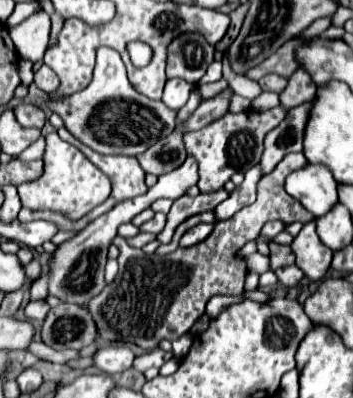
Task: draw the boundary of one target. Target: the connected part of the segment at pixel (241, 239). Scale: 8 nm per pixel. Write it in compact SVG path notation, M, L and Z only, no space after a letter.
M303 153L285 155L283 161L259 181L257 201L243 207L235 213L235 217L217 221L213 233L193 247L179 247L165 257L145 255L141 249L131 247L117 235L113 243L119 249L119 273L107 289L89 301L91 315L99 325L99 337L103 341L123 341L135 343L143 349L155 349L159 339L173 341L187 333L205 313L205 305L213 295L241 295L247 269L243 259L235 259L235 253L247 241L253 241L267 221L281 219L285 223L307 223L311 219L311 213L307 213L303 205L299 205L299 201L293 199L283 187L287 175L303 169L305 165L307 159Z

